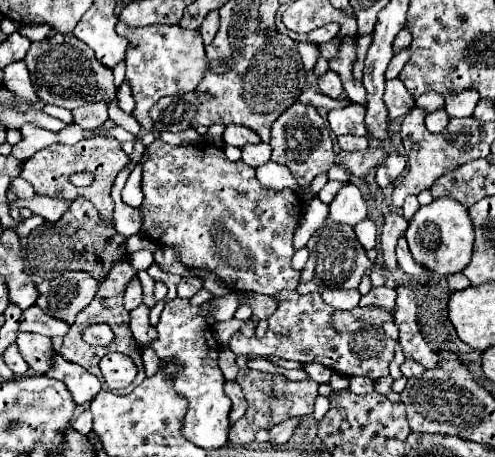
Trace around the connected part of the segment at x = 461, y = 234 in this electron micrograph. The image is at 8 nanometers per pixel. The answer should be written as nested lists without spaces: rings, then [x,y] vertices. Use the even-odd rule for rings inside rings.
[[[444,197],[416,211],[416,215],[412,217],[406,229],[406,239],[416,263],[438,275],[452,275],[452,273],[460,273],[470,261],[474,227],[468,217],[468,209],[464,209],[464,205],[460,205],[458,201]]]

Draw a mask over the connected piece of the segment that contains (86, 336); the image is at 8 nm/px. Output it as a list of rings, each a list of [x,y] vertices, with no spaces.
[[[104,323],[90,325],[88,329],[84,329],[82,339],[90,345],[108,345],[108,343],[112,343],[112,329],[108,329],[108,325],[104,325]]]

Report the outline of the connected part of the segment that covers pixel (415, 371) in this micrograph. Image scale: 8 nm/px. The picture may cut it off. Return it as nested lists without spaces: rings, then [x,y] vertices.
[[[406,359],[402,365],[400,365],[400,371],[404,373],[404,377],[414,377],[414,375],[420,375],[424,371],[424,367],[412,359]]]

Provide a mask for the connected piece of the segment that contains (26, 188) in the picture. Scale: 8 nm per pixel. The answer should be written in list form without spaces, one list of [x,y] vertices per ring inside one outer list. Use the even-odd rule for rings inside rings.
[[[16,177],[12,183],[10,183],[10,191],[16,193],[16,197],[34,197],[34,189],[32,185],[28,185],[28,181],[24,181],[22,177]]]

